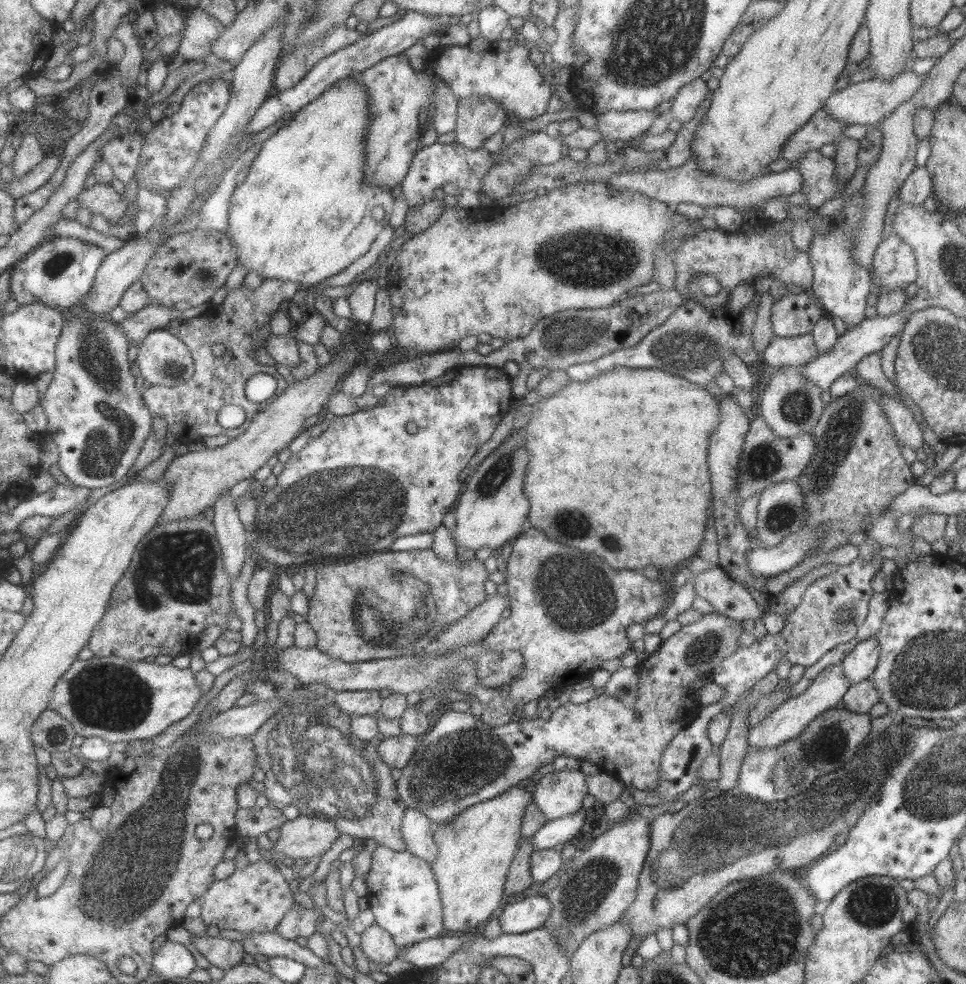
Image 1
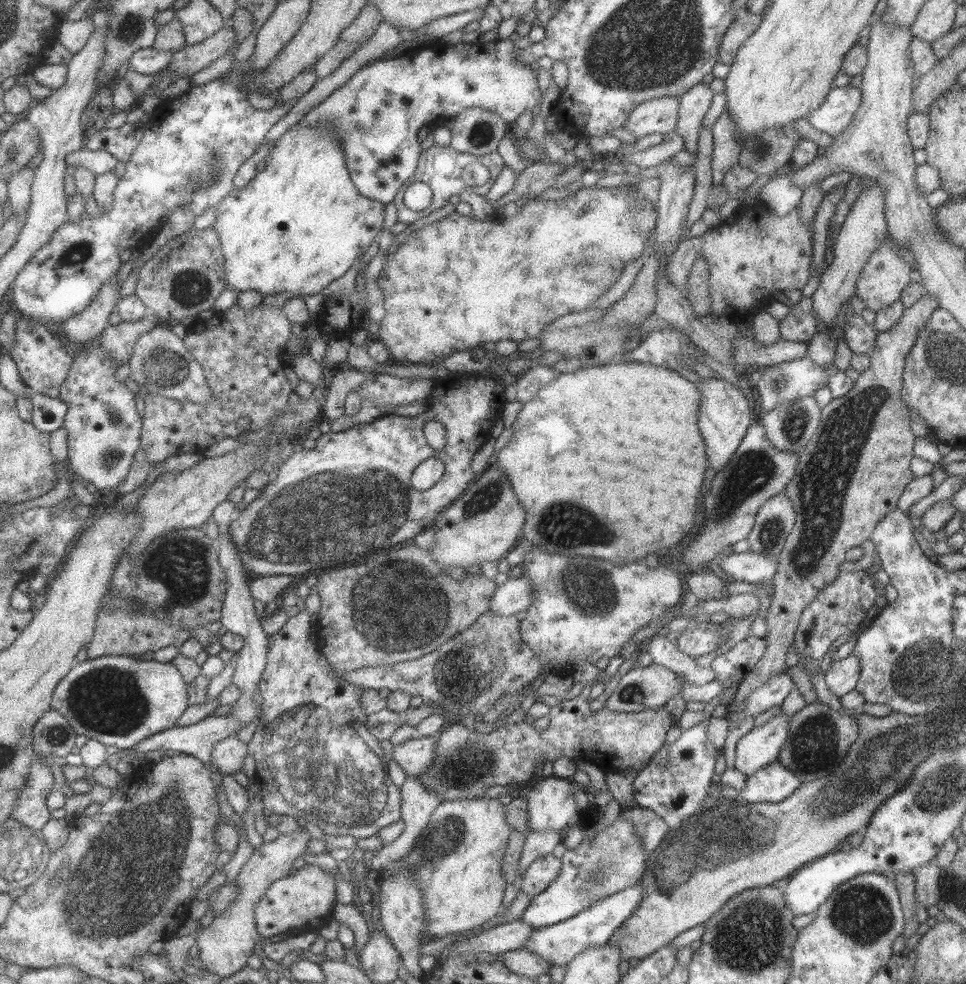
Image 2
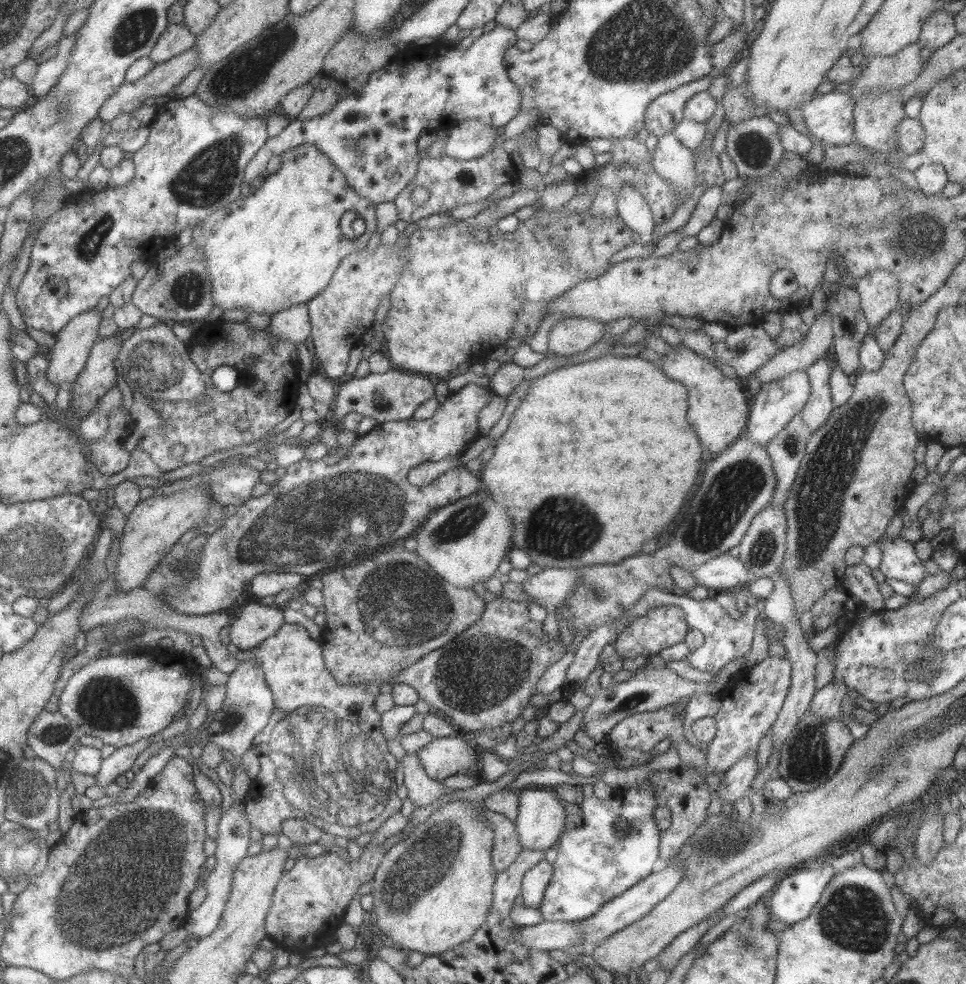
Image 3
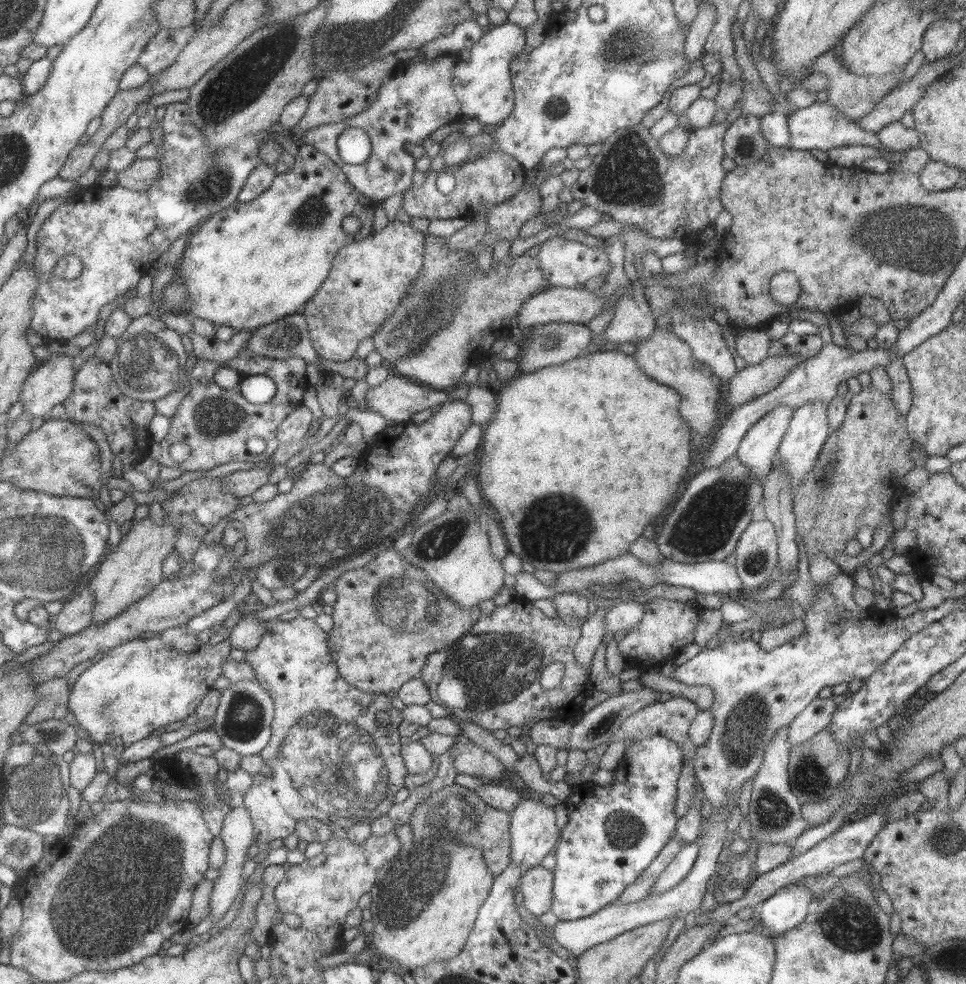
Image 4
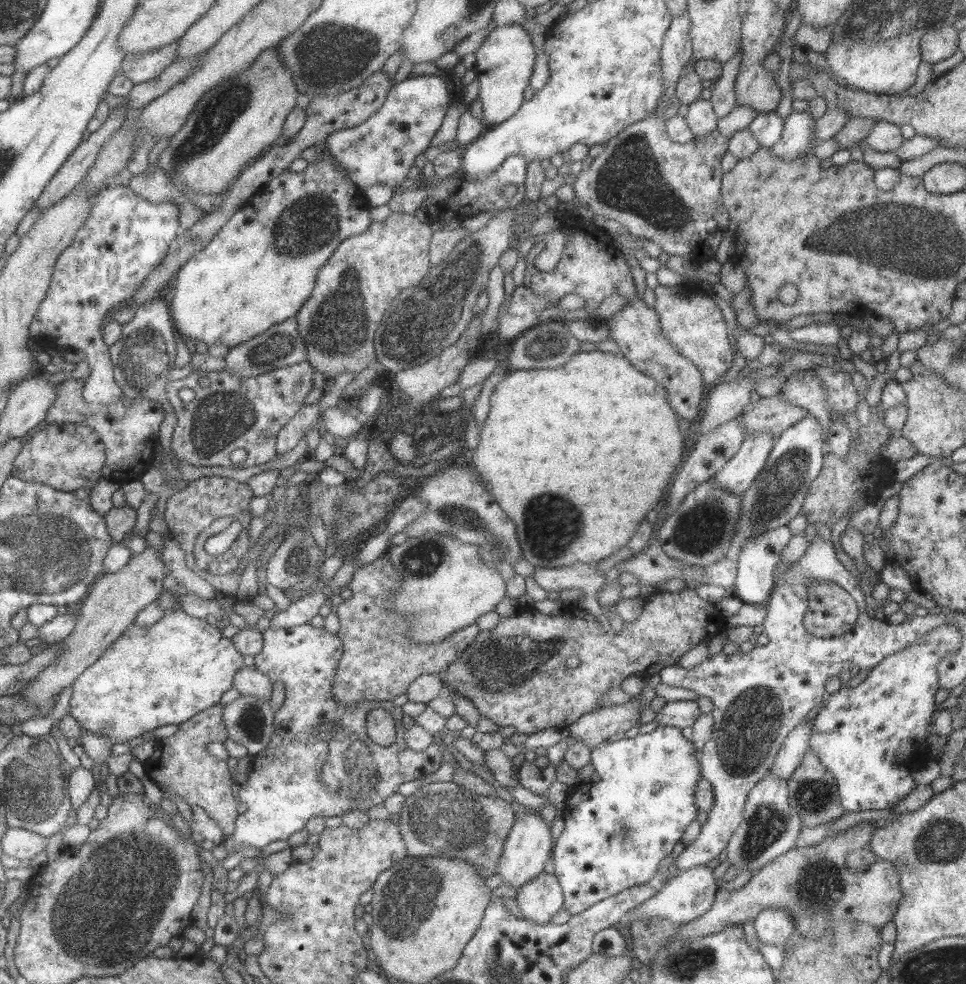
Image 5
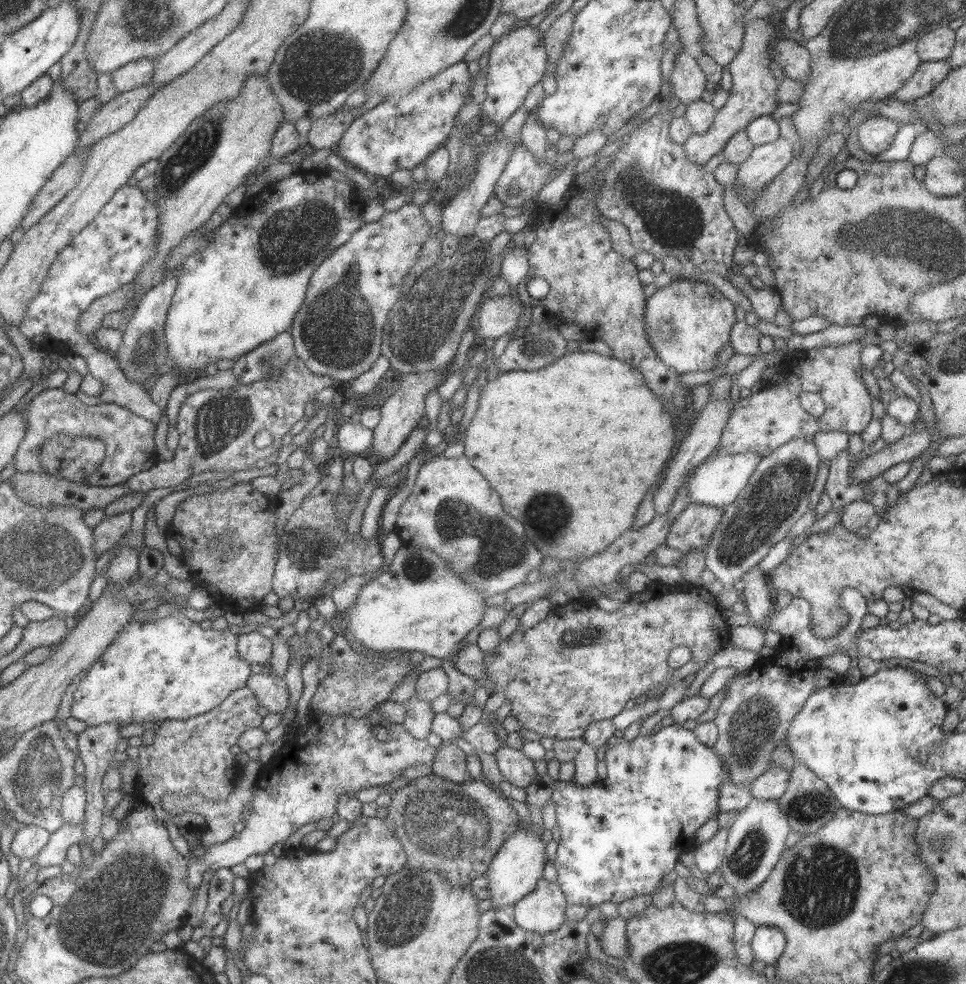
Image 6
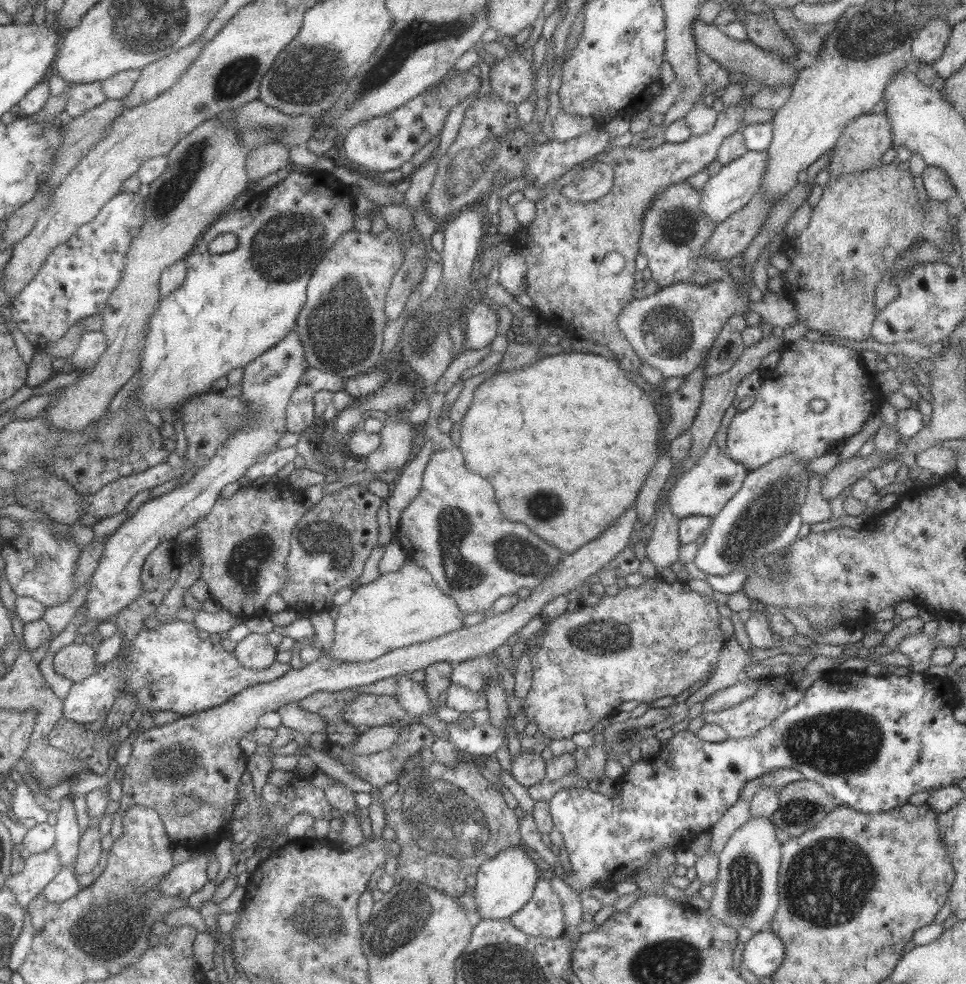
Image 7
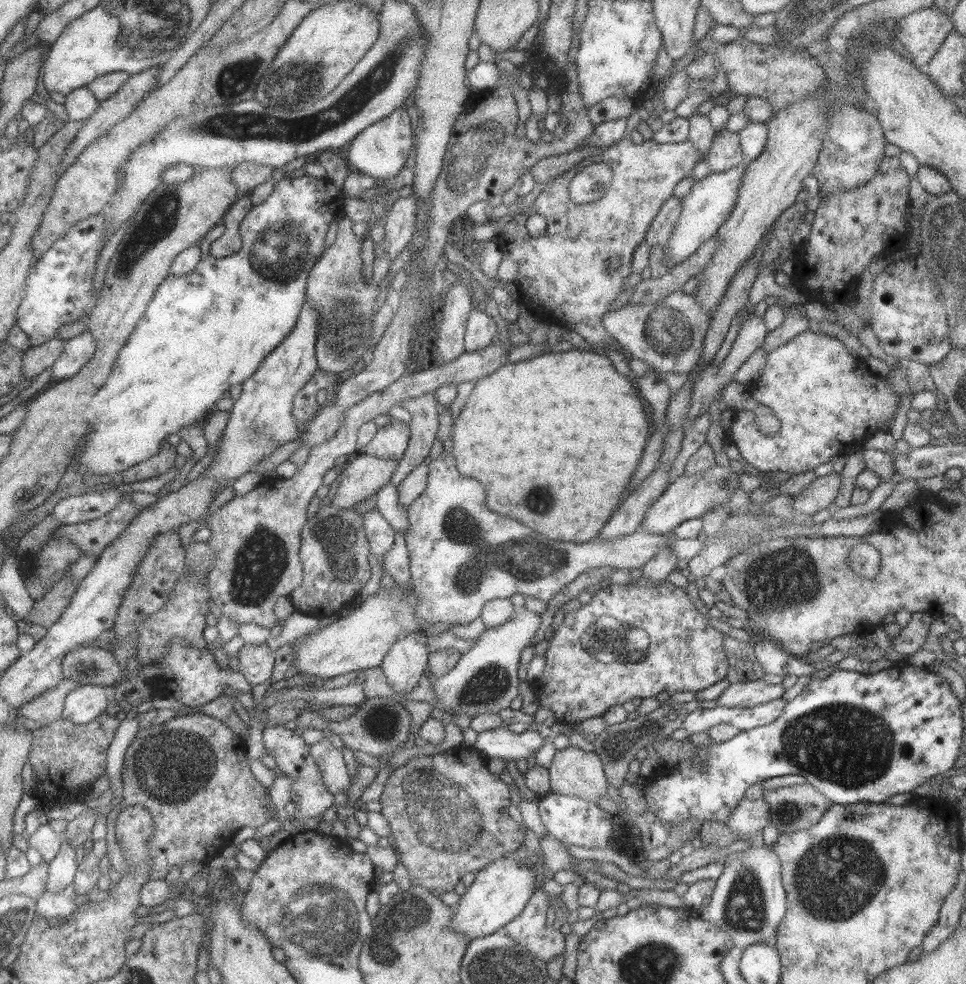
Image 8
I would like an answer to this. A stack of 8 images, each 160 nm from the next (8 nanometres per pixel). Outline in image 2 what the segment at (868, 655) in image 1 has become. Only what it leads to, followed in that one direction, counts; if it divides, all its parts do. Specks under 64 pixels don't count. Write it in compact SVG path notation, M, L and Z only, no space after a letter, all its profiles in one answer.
M853 653L830 662L823 679L827 688L838 698L855 688L859 679L859 663Z

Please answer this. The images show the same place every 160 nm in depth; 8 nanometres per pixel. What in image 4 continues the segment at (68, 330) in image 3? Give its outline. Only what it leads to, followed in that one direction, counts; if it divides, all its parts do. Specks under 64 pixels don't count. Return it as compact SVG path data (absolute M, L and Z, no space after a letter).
M56 353L56 356L51 355L47 359L38 363L36 368L26 378L26 381L21 386L19 399L23 404L23 414L27 414L29 418L42 417L45 413L50 412L53 406L65 401L72 392L72 384L74 381L72 356L65 353Z

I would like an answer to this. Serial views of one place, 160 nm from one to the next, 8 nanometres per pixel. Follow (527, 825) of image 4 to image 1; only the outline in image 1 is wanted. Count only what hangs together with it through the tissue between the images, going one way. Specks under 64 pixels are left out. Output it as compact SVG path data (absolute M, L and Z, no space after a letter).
M580 769L554 770L537 781L532 800L548 821L581 809L586 793L586 775Z

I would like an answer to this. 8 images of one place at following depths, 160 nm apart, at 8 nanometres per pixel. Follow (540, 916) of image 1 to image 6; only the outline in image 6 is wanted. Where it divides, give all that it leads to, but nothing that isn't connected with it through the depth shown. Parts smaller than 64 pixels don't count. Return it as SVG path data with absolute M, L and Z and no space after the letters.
M677 723L661 727L649 735L638 734L631 741L621 741L613 746L607 745L603 762L606 763L606 778L589 783L589 786L573 785L572 782L556 781L554 791L550 796L556 815L556 825L559 828L560 839L556 847L554 866L557 871L557 886L561 889L566 903L593 908L604 902L621 903L641 895L649 895L655 889L663 876L674 868L681 843L691 840L695 830L708 818L717 814L716 802L718 801L718 784L728 781L728 772L722 768L720 758L712 751L712 747L705 746L696 741L692 730L682 728Z

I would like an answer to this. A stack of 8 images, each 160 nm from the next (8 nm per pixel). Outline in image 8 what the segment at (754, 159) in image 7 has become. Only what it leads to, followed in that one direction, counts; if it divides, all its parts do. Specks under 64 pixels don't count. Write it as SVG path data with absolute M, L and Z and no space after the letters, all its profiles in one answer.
M747 161L726 171L711 172L705 178L694 181L689 194L683 196L682 209L670 234L668 244L663 246L663 267L665 270L685 260L705 240L713 237L717 229L727 220L737 201L737 189L741 184Z

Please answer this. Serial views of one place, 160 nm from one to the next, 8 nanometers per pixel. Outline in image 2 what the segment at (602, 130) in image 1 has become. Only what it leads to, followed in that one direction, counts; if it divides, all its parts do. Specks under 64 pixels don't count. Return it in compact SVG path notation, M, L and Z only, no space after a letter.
M663 96L638 104L625 119L623 128L636 139L659 132L673 132L677 122L679 96Z

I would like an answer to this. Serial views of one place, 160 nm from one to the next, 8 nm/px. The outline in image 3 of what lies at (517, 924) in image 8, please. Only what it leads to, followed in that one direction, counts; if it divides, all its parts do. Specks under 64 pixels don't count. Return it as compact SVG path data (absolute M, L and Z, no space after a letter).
M545 859L527 870L521 880L520 896L523 897L523 905L529 908L539 908L541 898L543 898L551 878L552 864L545 861Z

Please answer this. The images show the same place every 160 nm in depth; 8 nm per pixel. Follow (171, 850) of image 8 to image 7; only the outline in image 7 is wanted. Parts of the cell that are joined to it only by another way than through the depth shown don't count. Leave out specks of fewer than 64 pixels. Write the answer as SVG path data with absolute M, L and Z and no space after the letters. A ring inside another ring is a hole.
M629 508L616 523L613 523L607 531L601 533L595 540L587 542L584 546L577 548L571 554L564 553L560 561L545 575L545 578L538 582L535 589L531 590L529 595L523 599L518 599L517 604L514 604L508 611L495 613L492 617L485 617L480 623L469 625L468 627L461 627L453 630L429 642L419 642L404 646L403 648L393 649L379 658L367 662L350 662L342 663L337 659L332 659L325 651L310 663L307 663L303 668L290 668L281 678L269 681L266 683L257 683L251 687L244 688L241 692L234 694L228 698L223 704L218 707L213 707L204 711L197 711L182 715L171 723L157 725L145 729L135 735L132 742L132 749L129 760L123 765L123 779L121 782L122 795L119 798L119 807L115 814L111 817L110 836L117 839L121 836L123 826L123 817L135 804L141 804L150 807L157 811L161 822L163 823L166 835L173 846L191 848L192 850L202 851L207 848L211 850L215 846L216 841L227 838L227 830L222 827L222 810L224 806L232 801L236 796L237 784L241 774L245 772L246 757L239 749L239 740L242 736L247 736L248 732L257 727L257 720L264 712L277 711L288 702L298 701L311 693L325 691L342 691L343 689L355 689L358 686L367 686L372 682L383 680L385 678L397 677L401 673L412 673L416 670L425 669L430 664L435 662L449 662L457 664L463 660L469 660L482 654L488 654L505 643L511 634L515 634L527 626L529 620L533 616L540 614L542 606L546 602L557 598L557 595L567 594L571 590L579 587L584 581L587 581L591 574L595 574L599 568L605 566L610 560L613 560L625 547L628 546L631 531L635 527L636 512L633 508ZM196 794L200 798L200 807L191 814L182 814L179 816L172 812L172 804L177 797L183 795Z

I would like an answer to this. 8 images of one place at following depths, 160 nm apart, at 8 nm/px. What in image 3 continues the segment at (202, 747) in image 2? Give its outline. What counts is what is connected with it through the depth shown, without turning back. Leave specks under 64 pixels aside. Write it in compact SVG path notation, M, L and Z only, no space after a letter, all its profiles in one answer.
M149 738L139 739L133 744L116 748L111 755L103 758L100 762L100 769L95 774L97 780L95 786L104 787L111 783L117 775L131 769L137 755L141 754L141 751L145 750L149 744Z

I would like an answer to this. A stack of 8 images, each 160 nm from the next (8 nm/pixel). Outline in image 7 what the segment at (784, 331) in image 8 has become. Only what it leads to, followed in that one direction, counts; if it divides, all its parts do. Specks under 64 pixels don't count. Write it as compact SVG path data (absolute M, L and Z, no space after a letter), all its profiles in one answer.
M771 335L768 339L762 338L751 346L744 347L744 351L739 355L739 358L726 370L715 377L705 377L701 381L701 404L698 408L698 413L695 416L689 433L691 434L691 449L689 457L695 462L705 454L705 450L713 441L713 436L720 426L720 420L729 408L733 399L735 399L735 390L738 382L750 372L753 372L759 366L761 359L772 350L781 351L787 343L783 338Z

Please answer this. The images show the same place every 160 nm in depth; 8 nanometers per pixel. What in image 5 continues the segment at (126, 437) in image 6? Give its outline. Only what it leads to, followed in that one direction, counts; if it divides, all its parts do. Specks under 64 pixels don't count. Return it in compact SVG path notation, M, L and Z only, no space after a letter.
M73 378L56 384L57 397L42 425L73 423L89 427L104 445L102 478L119 484L140 480L154 460L158 428L164 418L162 406L148 399L125 399L109 404L87 403L82 398L83 386L83 379Z

